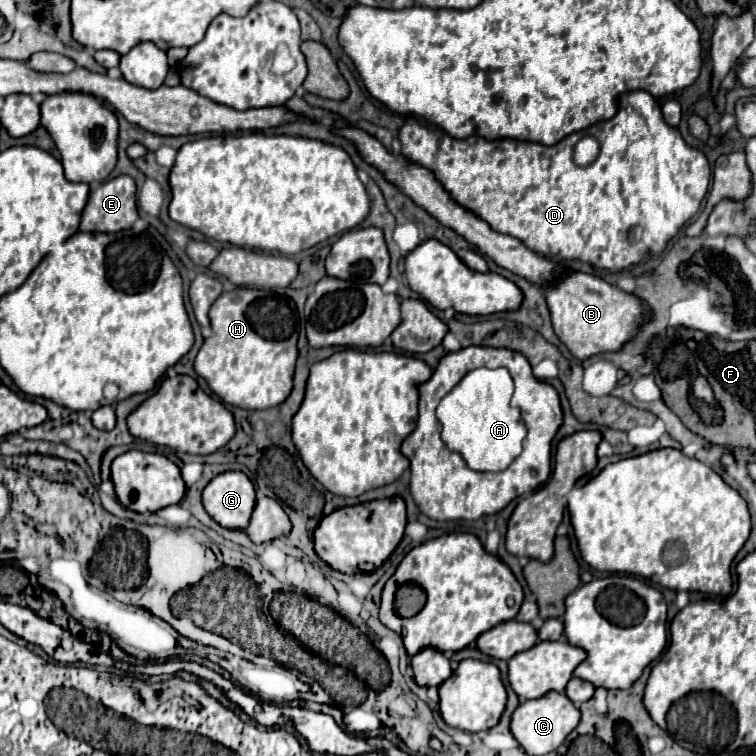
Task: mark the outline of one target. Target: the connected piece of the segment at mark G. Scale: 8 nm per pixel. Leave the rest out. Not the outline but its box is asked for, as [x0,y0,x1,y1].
[203,472,255,530]

